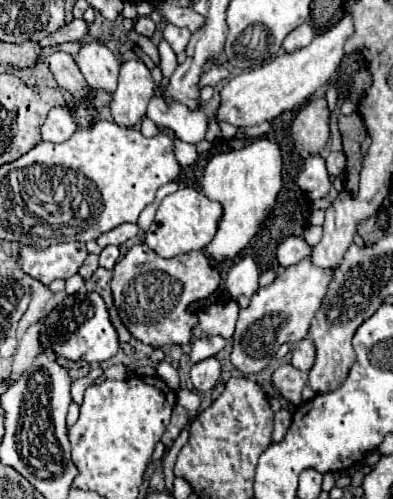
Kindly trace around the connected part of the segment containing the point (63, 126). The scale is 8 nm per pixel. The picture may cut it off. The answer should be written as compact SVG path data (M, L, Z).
M56 107L48 113L48 119L44 121L40 135L42 141L66 141L72 137L72 133L76 131L76 123L72 121L68 109L64 107Z

